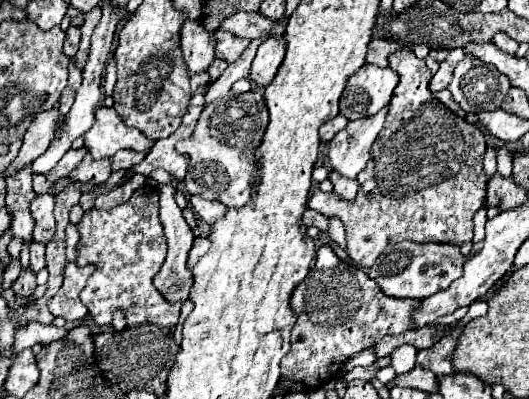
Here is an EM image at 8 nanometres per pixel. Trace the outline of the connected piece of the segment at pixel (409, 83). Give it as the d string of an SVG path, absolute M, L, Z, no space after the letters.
M400 48L388 58L390 68L400 74L400 84L394 90L390 102L390 114L386 118L386 126L380 132L378 140L370 150L370 160L366 168L358 174L358 194L356 198L344 200L334 192L314 192L308 200L308 206L318 210L328 218L338 218L346 228L348 240L348 256L360 266L370 268L382 250L390 244L412 240L412 242L444 242L460 246L462 242L470 242L474 236L474 214L486 206L486 186L488 178L482 168L484 152L486 152L486 136L484 132L446 110L442 102L434 98L428 90L432 72L424 64L424 60L416 58L410 48Z

